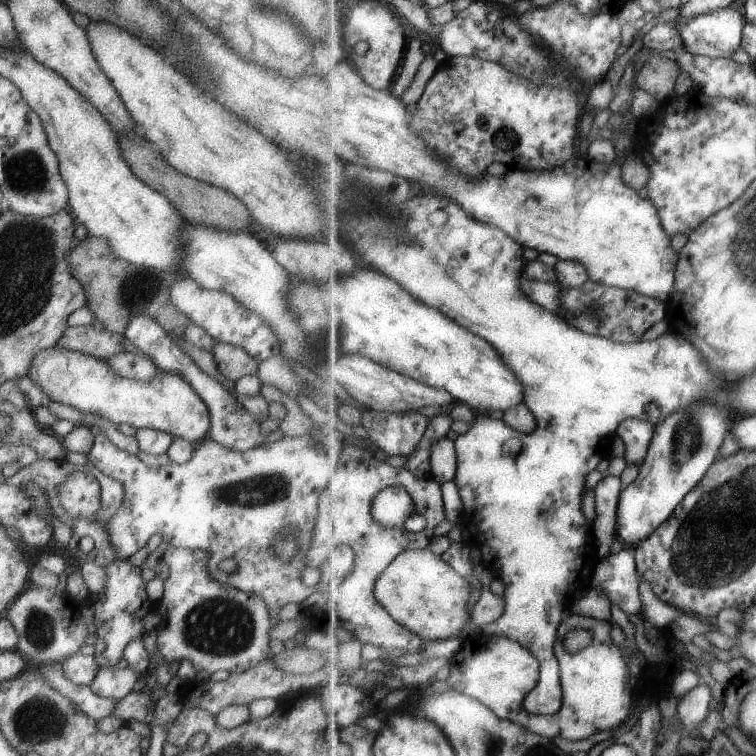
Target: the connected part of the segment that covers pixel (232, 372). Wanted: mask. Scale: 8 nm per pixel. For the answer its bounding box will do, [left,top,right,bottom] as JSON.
[211,341,259,382]

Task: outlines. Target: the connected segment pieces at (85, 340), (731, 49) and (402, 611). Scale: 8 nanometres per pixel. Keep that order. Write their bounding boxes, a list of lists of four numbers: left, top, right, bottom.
[[57,326,124,360],[678,8,742,59],[376,549,474,640]]

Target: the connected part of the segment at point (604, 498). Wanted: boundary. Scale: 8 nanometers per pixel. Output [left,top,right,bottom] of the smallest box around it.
[595,475,625,558]

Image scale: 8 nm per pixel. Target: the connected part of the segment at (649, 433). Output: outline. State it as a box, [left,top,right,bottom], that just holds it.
[619,418,657,464]

